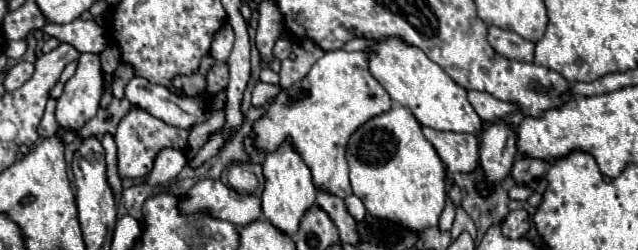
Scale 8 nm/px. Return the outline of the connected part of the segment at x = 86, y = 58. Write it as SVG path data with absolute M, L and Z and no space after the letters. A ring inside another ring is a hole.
M83 53L77 61L77 71L75 75L65 83L63 95L57 99L57 123L61 127L65 127L67 131L77 133L85 121L89 121L91 117L97 115L99 111L99 101L103 95L103 67L101 67L101 59L97 53Z

